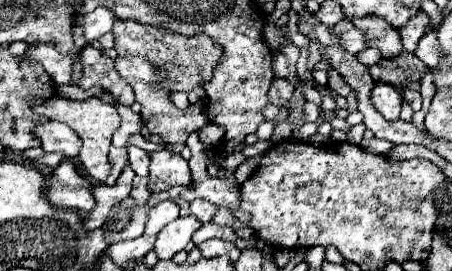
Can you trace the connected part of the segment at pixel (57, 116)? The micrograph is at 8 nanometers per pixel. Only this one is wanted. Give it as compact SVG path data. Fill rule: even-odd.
M51 97L47 99L43 105L33 107L33 111L41 117L53 119L53 121L63 121L65 125L69 125L79 139L83 141L81 153L77 155L79 165L87 171L87 175L95 181L95 183L105 183L107 175L109 175L109 161L107 161L107 153L109 153L109 145L111 145L111 137L119 127L119 113L113 105L107 105L99 99L87 99L87 101L69 101L69 99L59 99L59 97Z

